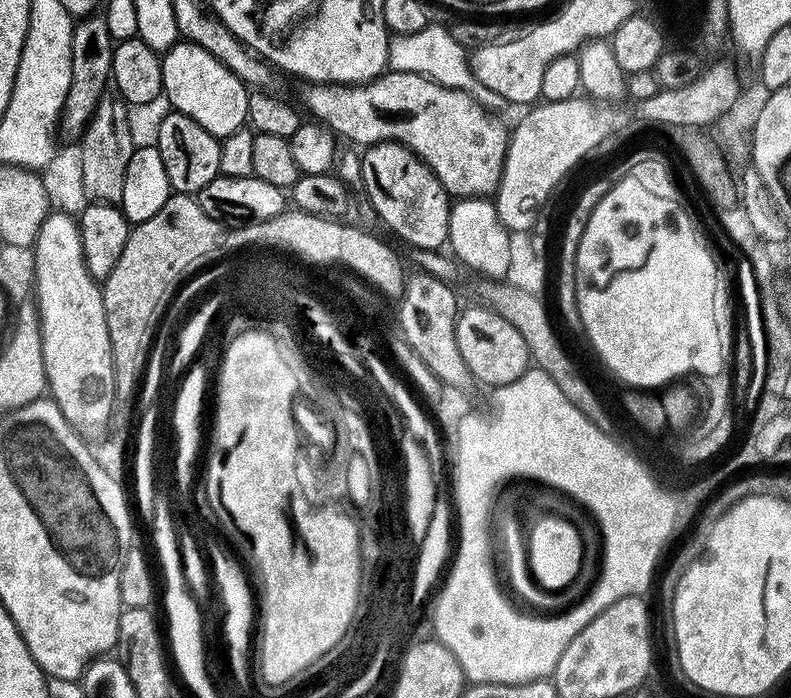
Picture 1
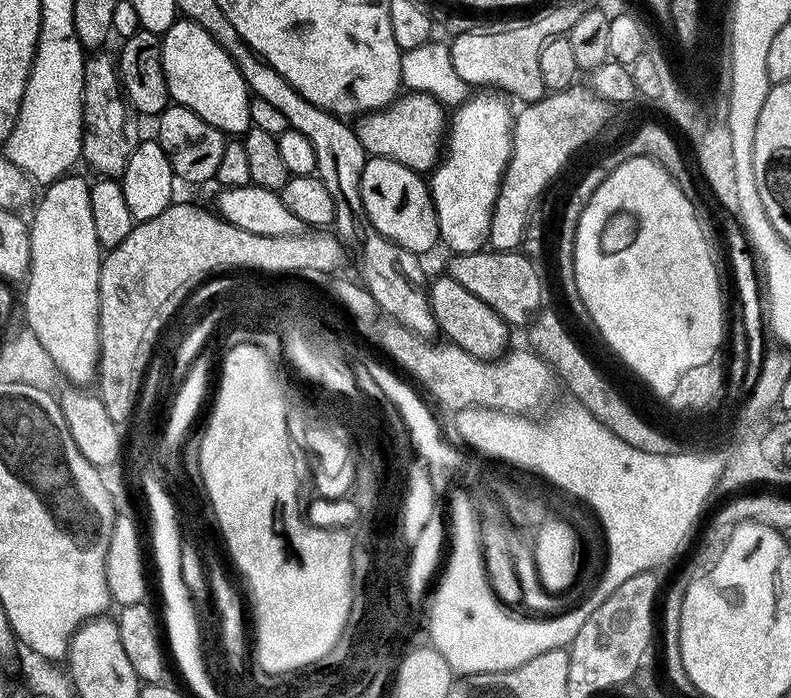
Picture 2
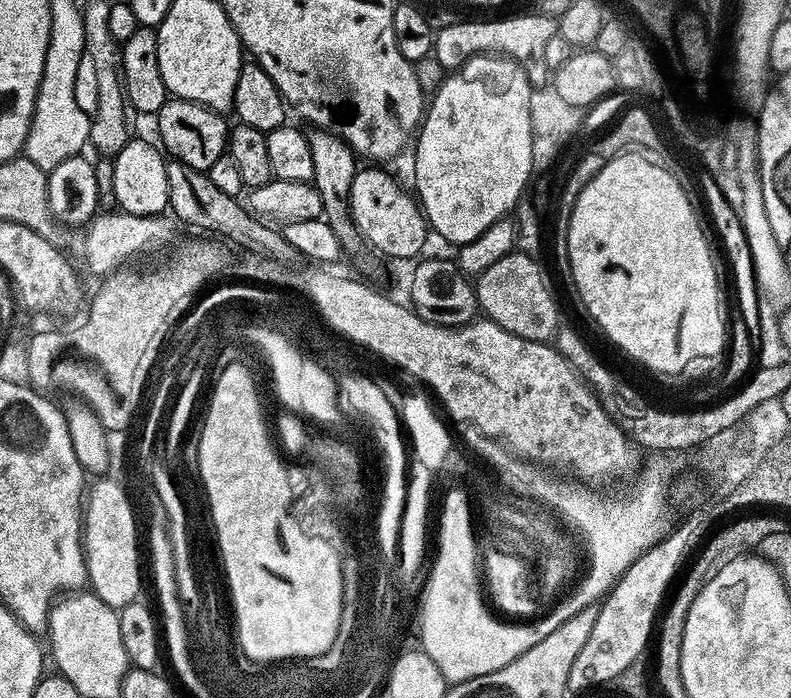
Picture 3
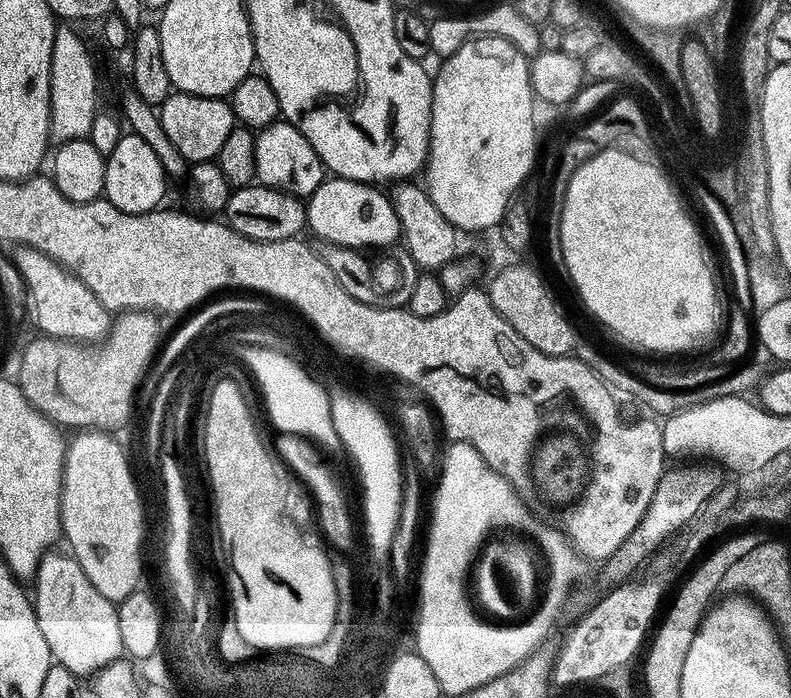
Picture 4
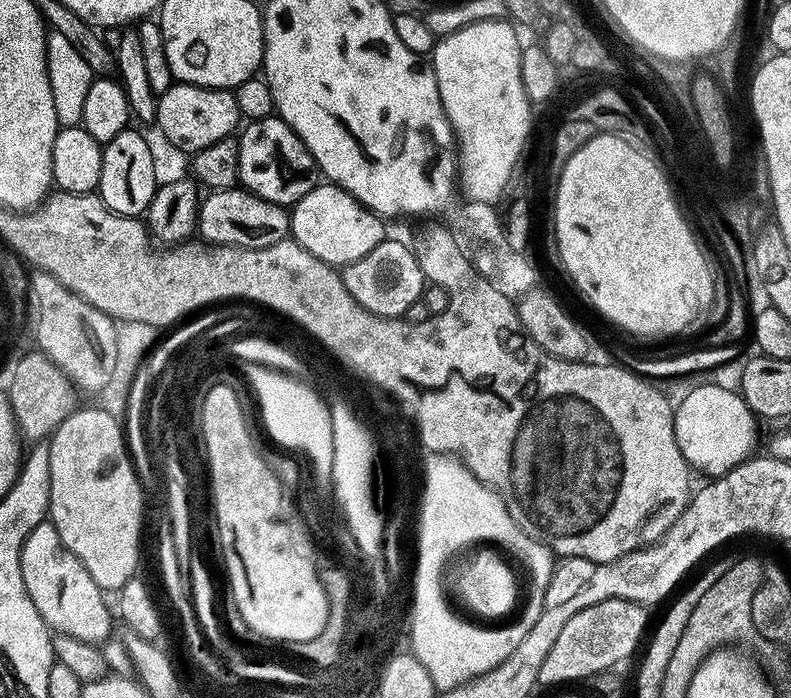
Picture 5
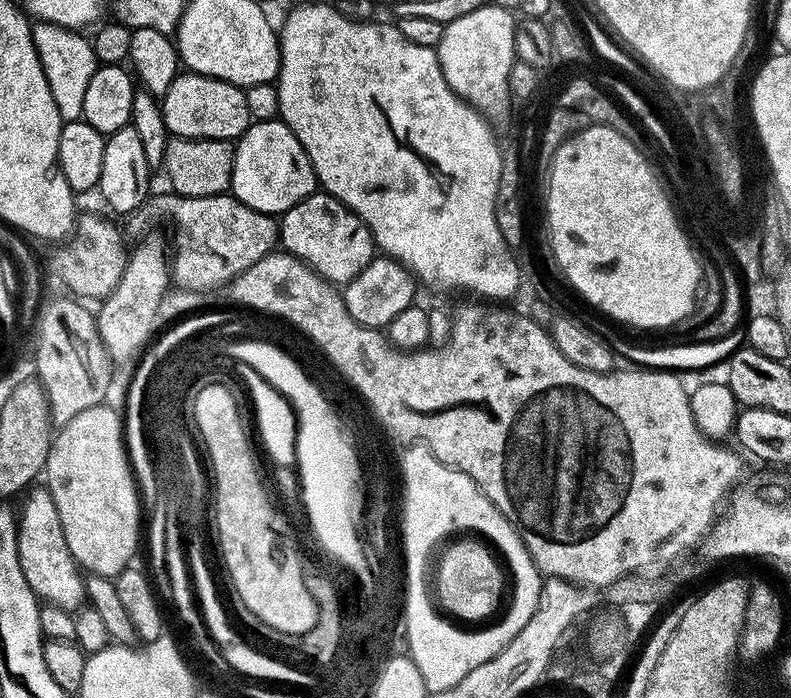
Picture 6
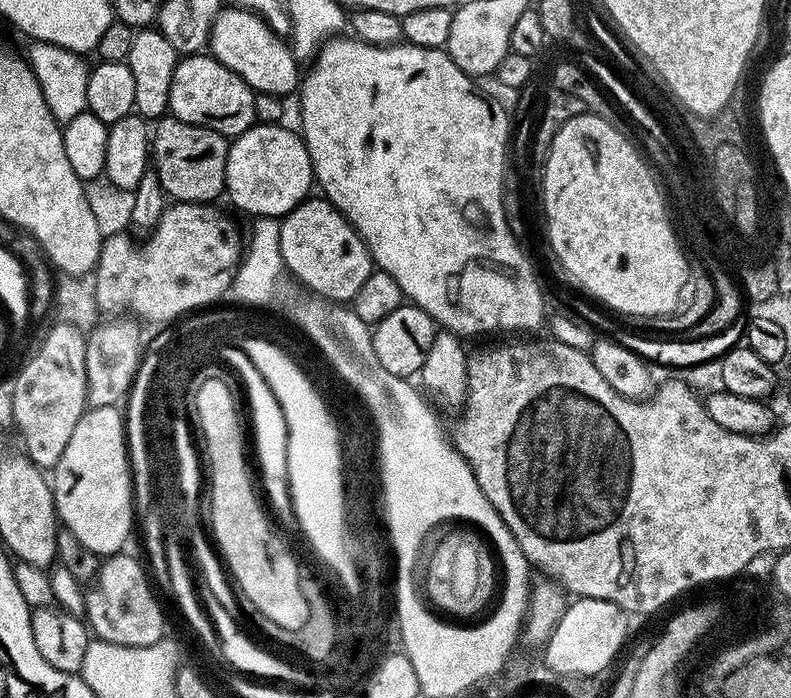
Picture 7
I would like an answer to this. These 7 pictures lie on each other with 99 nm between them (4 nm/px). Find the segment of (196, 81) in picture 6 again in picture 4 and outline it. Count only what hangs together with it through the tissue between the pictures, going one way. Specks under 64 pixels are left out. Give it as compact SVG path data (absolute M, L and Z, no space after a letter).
M173 91L158 113L166 137L186 161L197 164L203 160L216 160L222 150L222 142L230 138L230 130L237 127L238 121L227 99L218 96L195 96L189 92Z

